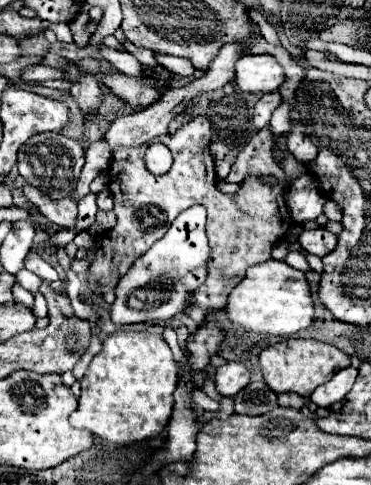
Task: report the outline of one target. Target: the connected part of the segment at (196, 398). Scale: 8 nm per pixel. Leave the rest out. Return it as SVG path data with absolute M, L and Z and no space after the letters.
M201 389L190 392L190 397L200 409L215 412L220 408L219 403L208 397Z

